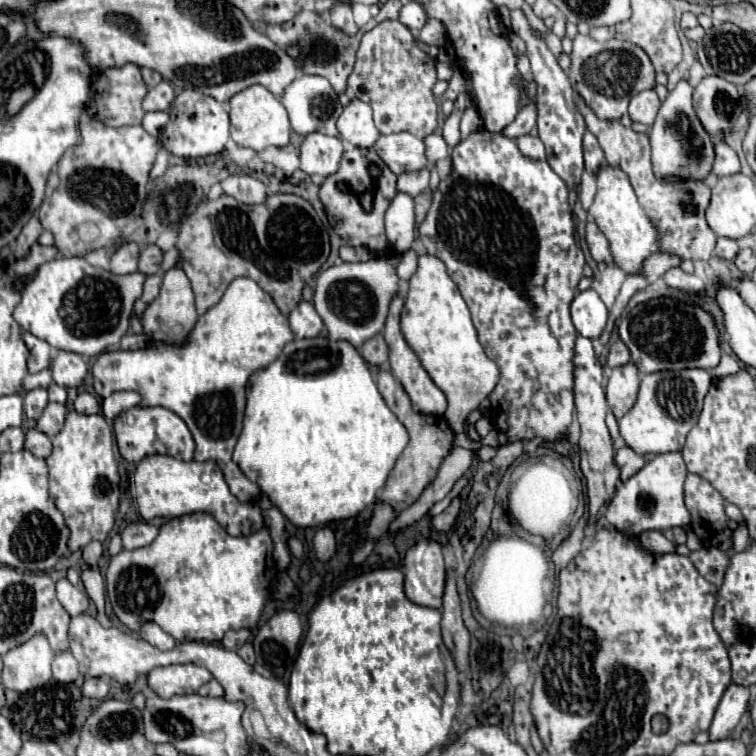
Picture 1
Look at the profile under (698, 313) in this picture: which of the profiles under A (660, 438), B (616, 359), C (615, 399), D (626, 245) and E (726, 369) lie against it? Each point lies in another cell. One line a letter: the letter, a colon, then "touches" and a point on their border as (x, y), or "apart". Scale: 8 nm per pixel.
A: touches (676, 370)
B: touches (627, 347)
C: touches (636, 367)
D: apart
E: touches (718, 363)

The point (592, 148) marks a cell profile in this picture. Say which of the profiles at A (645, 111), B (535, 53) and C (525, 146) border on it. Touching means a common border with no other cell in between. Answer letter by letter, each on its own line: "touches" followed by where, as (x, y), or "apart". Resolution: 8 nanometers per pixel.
A: apart
B: touches (582, 148)
C: apart

